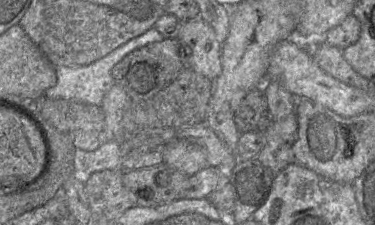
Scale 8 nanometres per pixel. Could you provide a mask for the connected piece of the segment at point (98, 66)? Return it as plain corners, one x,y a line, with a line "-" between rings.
152,27
143,34
111,51
106,56
88,65
80,67
56,66
56,83
45,91
44,97
51,99
65,99
100,106
105,94
115,84
111,74
112,68
130,52
148,44
159,42
163,39
166,38
164,38
158,30

